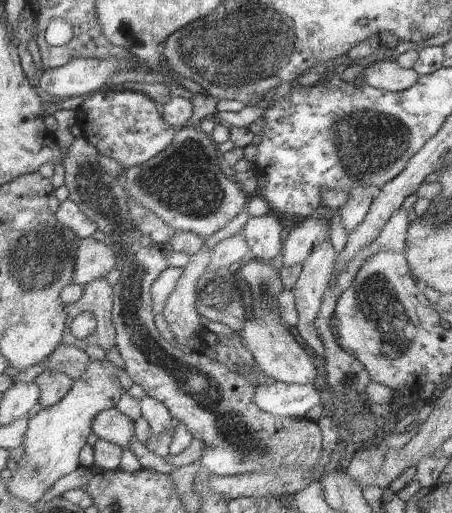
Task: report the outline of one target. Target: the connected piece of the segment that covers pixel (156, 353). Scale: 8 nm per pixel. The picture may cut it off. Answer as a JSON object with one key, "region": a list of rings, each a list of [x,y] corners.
{"region":[[[83,136],[76,137],[66,160],[62,161],[65,170],[65,186],[69,190],[67,199],[78,205],[80,211],[97,225],[97,231],[111,235],[114,244],[119,245],[120,278],[113,286],[113,321],[116,330],[116,345],[126,365],[126,372],[133,383],[144,388],[147,395],[163,402],[174,419],[182,420],[193,437],[202,441],[204,446],[200,456],[203,470],[219,476],[233,476],[271,472],[282,466],[292,466],[299,462],[300,467],[313,467],[321,457],[323,433],[321,427],[312,419],[278,417],[261,410],[254,402],[256,383],[252,383],[242,374],[232,371],[226,364],[208,358],[199,351],[184,352],[166,341],[155,326],[155,314],[152,312],[151,287],[158,276],[168,268],[167,250],[155,245],[143,245],[143,233],[131,224],[127,193],[119,183],[104,171],[102,156],[96,146]]]}

